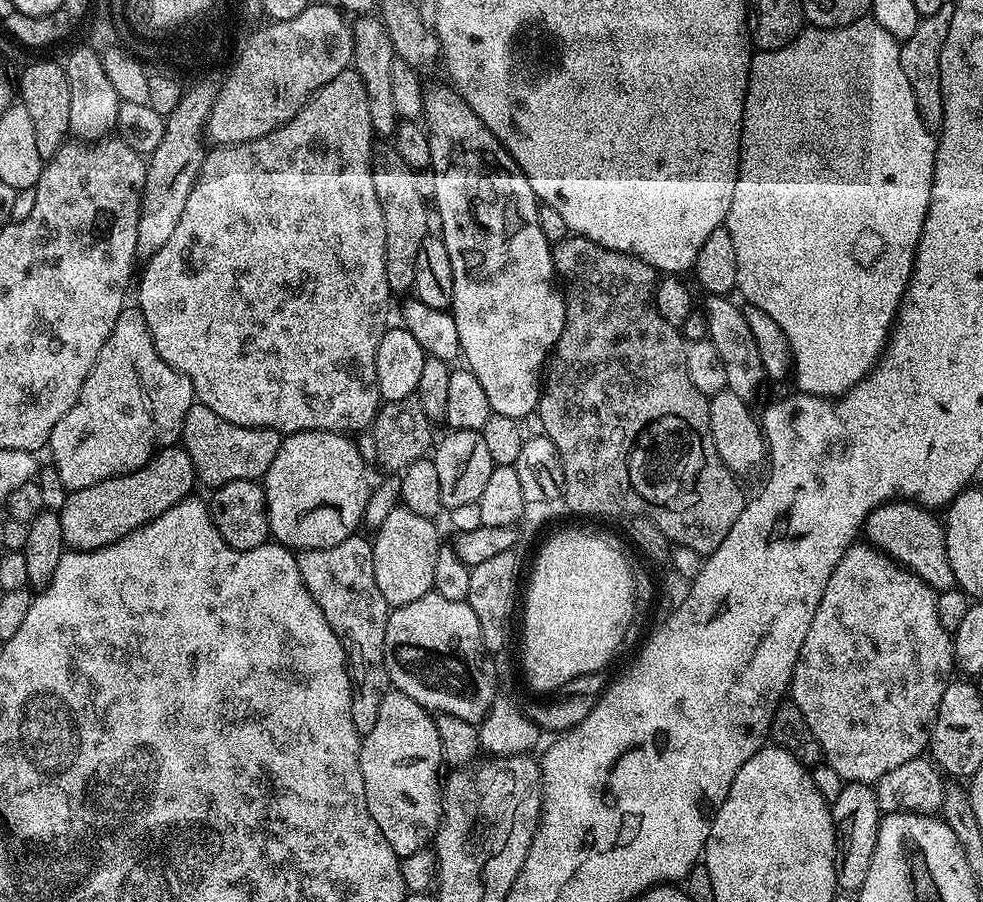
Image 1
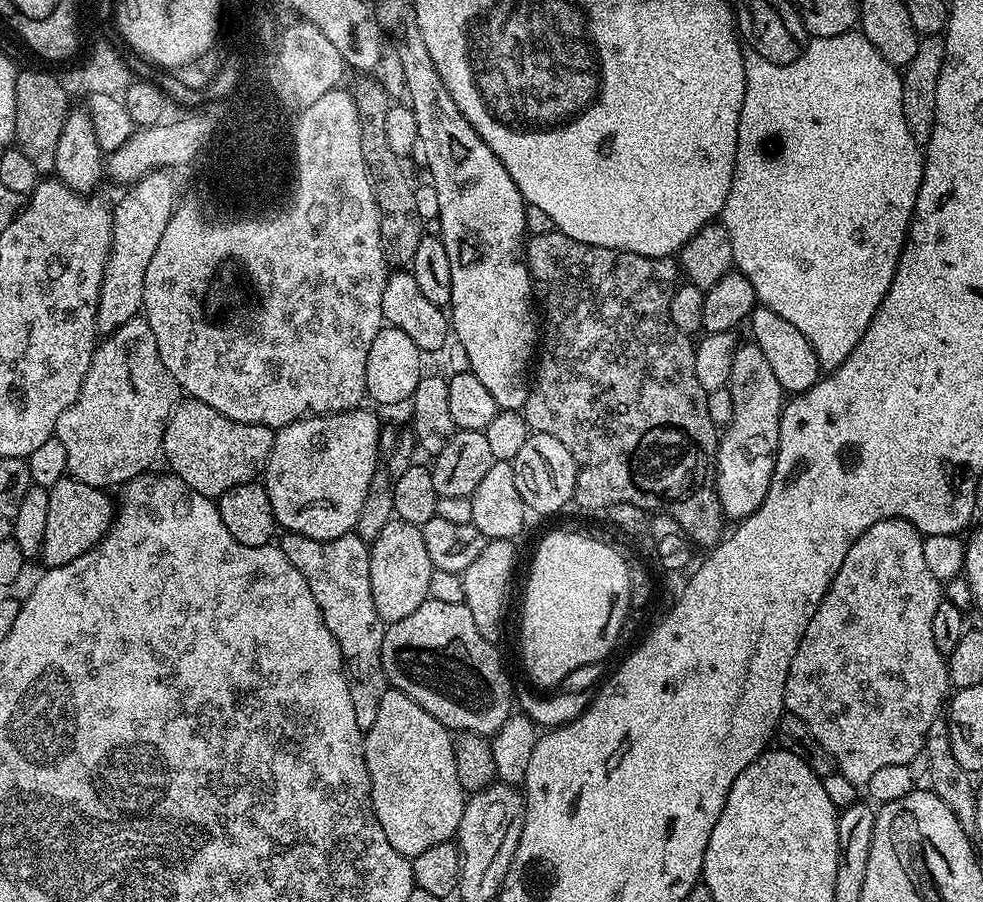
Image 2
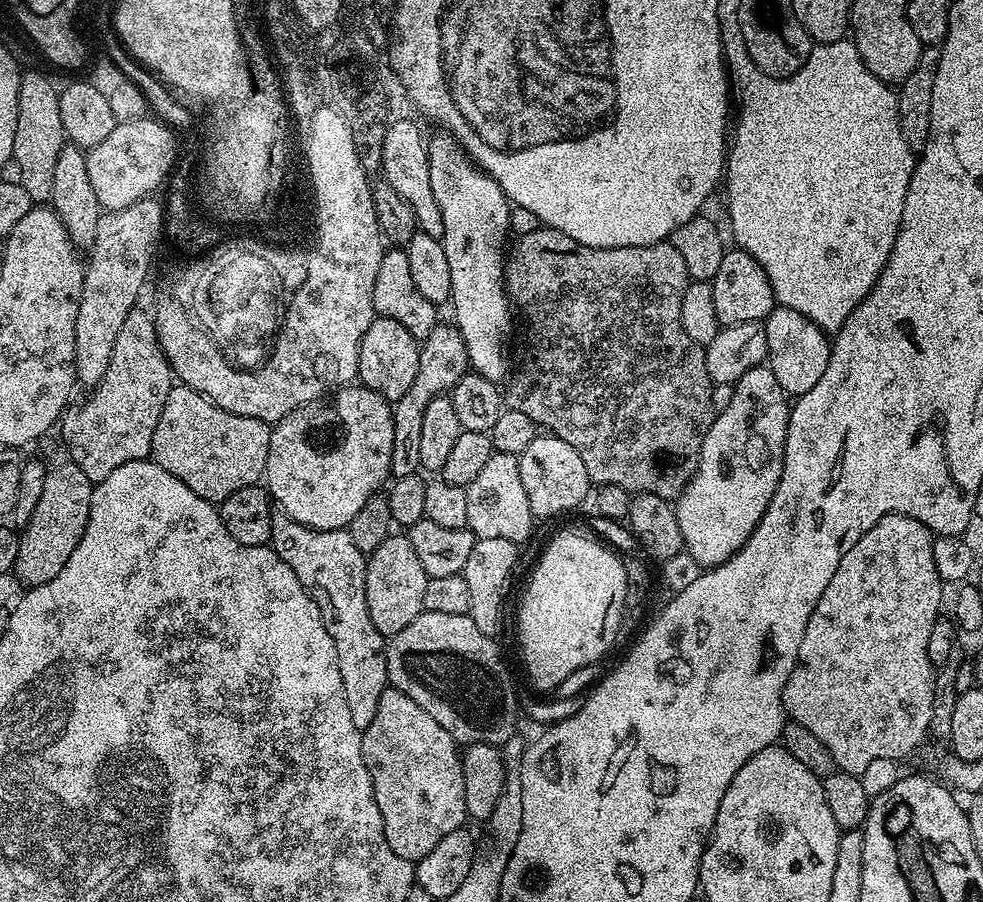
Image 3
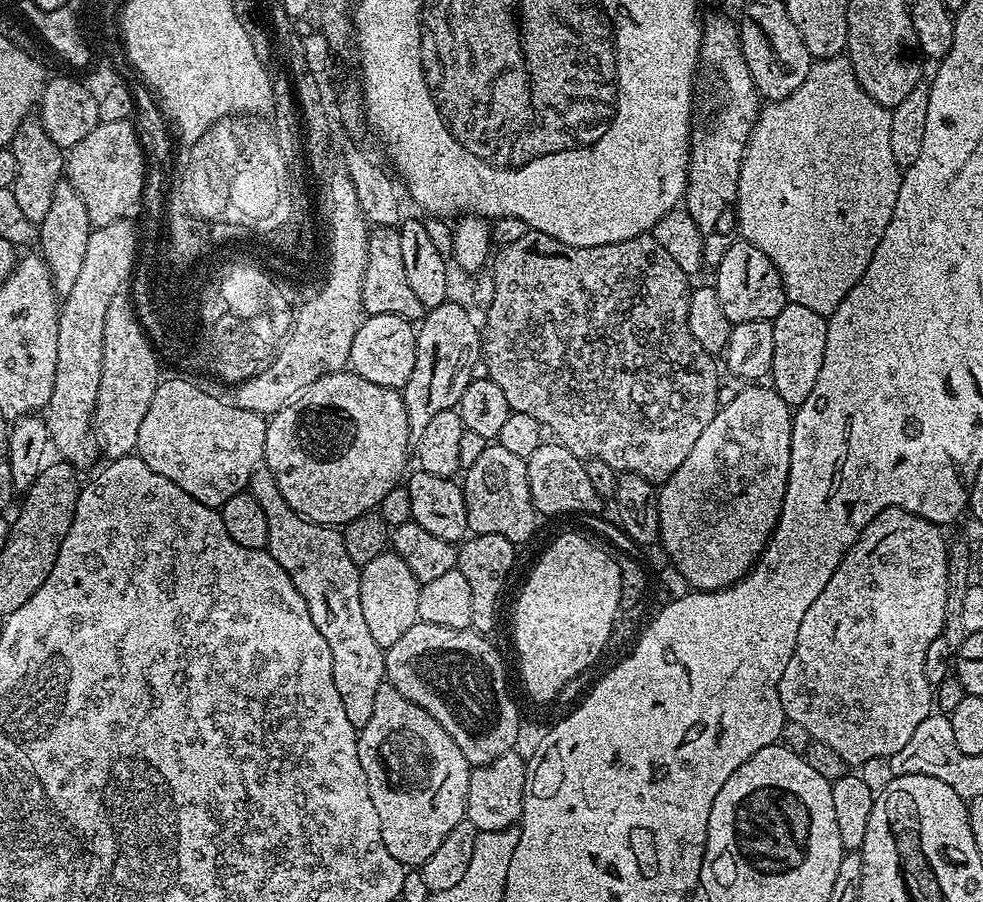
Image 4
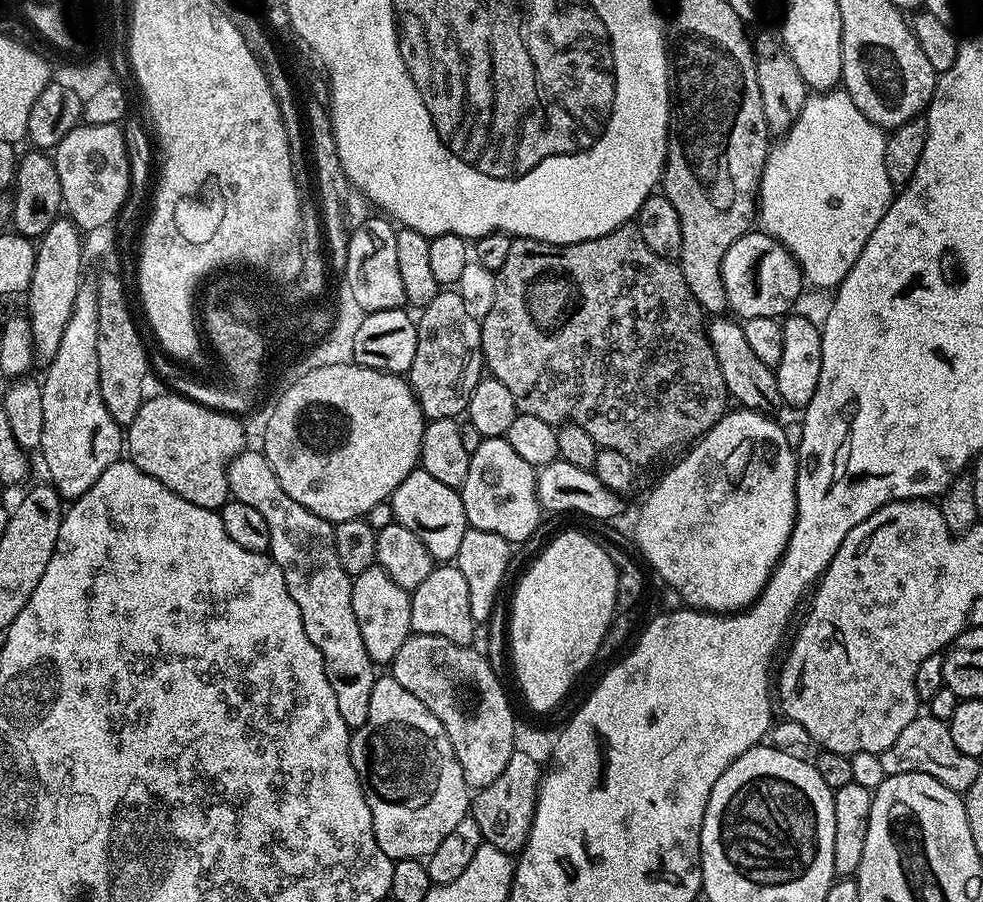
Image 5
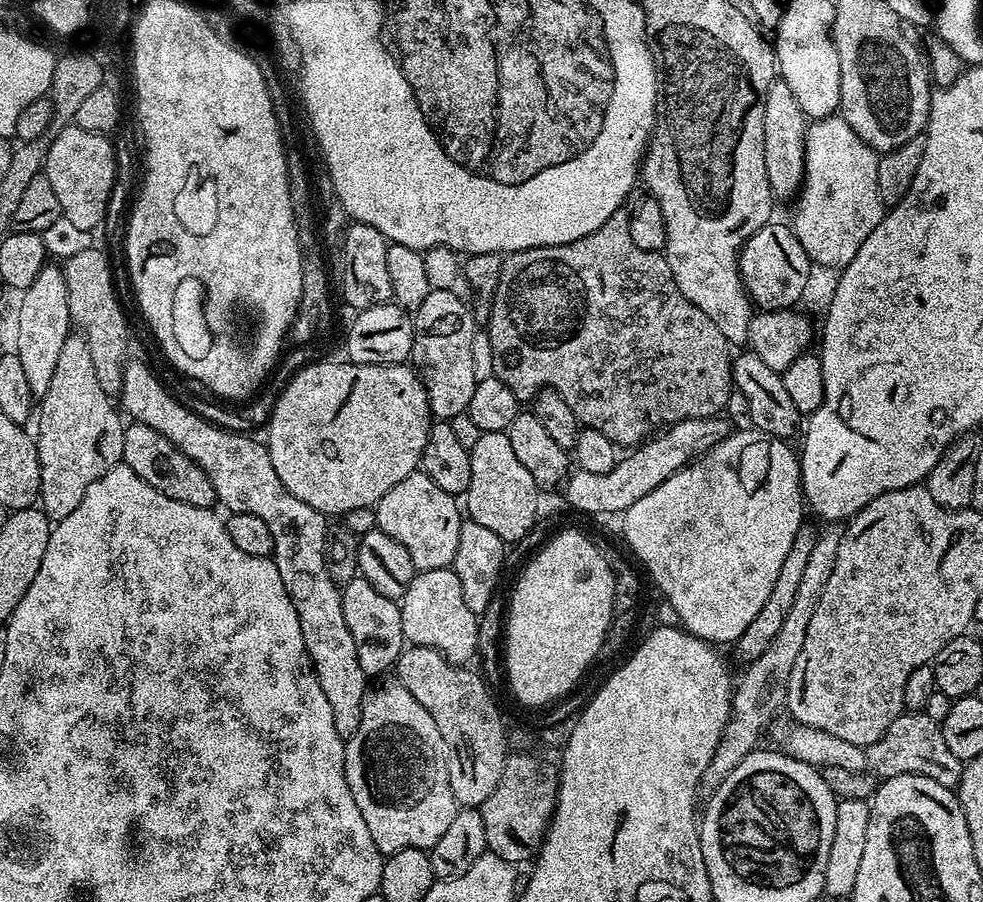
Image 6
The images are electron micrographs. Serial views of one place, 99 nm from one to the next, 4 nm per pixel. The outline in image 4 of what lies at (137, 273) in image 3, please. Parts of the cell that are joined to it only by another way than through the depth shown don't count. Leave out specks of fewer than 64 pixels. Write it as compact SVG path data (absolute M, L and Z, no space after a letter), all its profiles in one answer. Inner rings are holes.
M125 218L119 220L118 222L110 222L106 226L101 228L93 227L92 233L90 234L90 242L86 242L86 258L82 262L82 270L78 273L78 279L74 281L74 287L68 291L68 293L63 297L62 303L60 305L60 322L58 328L58 370L55 374L54 380L54 394L50 394L50 402L48 403L46 409L46 419L48 421L48 431L50 433L51 443L60 451L59 455L63 459L67 460L73 468L77 470L83 470L83 468L88 468L96 460L96 452L98 456L98 441L94 431L94 425L92 423L92 415L96 413L96 399L98 398L98 386L102 382L102 338L104 337L106 331L106 310L110 307L110 302L114 302L114 298L117 294L123 293L125 291L126 285L132 278L133 268L135 267L138 257L137 257L137 247L138 247L138 228L135 223L131 224L131 219Z

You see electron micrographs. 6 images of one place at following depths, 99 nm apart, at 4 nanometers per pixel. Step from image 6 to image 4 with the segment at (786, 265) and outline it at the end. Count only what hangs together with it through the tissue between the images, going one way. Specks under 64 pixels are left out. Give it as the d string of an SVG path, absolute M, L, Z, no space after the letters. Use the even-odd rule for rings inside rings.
M733 239L726 254L722 254L720 263L715 265L714 272L714 287L718 299L722 301L722 310L726 310L726 318L732 325L755 320L773 321L788 303L784 283L774 262L770 262L770 258L766 258L766 254L758 250L758 246L746 239Z

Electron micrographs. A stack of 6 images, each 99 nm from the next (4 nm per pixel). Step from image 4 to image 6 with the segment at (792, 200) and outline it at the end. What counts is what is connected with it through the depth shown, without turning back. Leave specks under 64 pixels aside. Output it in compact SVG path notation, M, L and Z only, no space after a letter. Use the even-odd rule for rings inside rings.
M833 114L824 120L814 120L809 123L808 133L804 135L804 178L798 195L795 197L796 209L792 212L790 227L792 232L802 242L802 250L806 250L813 265L839 270L858 254L858 246L866 242L870 230L878 226L884 217L886 205L878 194L878 162L880 156L850 126L844 117Z

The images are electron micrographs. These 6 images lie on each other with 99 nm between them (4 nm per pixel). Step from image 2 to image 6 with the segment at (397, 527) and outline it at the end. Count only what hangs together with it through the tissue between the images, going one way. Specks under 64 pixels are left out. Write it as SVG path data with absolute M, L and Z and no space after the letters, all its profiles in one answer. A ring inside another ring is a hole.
M357 574L352 580L342 585L342 615L346 618L346 627L350 638L354 638L354 650L358 650L358 666L362 666L365 677L380 678L393 671L396 659L406 647L402 634L402 614L400 605L395 600L378 594L366 578Z

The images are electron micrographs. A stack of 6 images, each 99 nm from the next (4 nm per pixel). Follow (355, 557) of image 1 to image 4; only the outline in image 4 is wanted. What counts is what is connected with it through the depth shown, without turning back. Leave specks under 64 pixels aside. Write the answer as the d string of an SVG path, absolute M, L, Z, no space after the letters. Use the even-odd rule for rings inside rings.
M259 467L254 470L250 478L247 491L251 492L254 498L258 498L258 506L266 513L266 526L270 526L268 535L267 552L272 555L274 562L286 570L290 582L306 598L306 610L310 610L310 618L314 618L314 626L318 626L318 634L326 638L326 646L330 646L330 658L334 662L334 686L338 686L338 698L342 698L342 707L346 710L346 718L350 718L350 726L358 730L370 722L370 714L374 714L374 694L378 694L380 685L385 683L384 654L385 649L374 642L370 629L362 614L362 598L360 597L360 568L346 554L346 547L343 546L341 533L335 527L326 524L316 524L306 517L300 516L282 498L278 486L274 482L274 474L266 467Z

